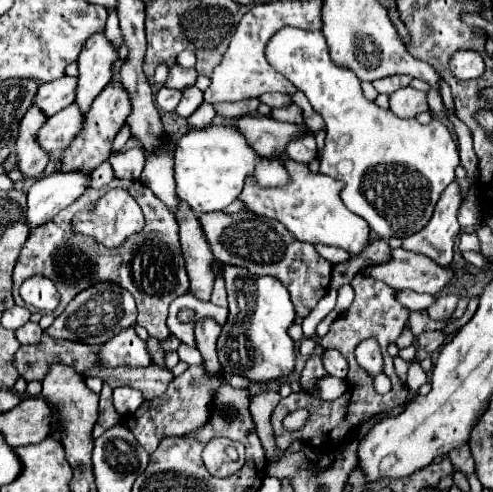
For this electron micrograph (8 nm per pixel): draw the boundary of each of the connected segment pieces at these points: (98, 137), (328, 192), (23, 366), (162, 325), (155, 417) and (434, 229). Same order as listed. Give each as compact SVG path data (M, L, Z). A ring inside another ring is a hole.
M120 83L106 85L104 91L94 99L94 103L88 109L88 113L84 115L84 127L74 137L70 147L62 153L62 157L60 157L58 165L56 165L56 171L58 173L66 173L66 171L90 173L102 161L106 161L110 157L110 151L112 151L112 141L114 141L116 133L124 127L128 113L130 113L130 101L128 101L128 95L126 95L124 87Z
M286 153L272 155L270 159L278 159L278 163L284 165L290 179L282 187L262 187L254 177L248 177L244 183L244 191L238 195L238 199L244 203L244 209L268 219L280 221L298 241L304 243L324 243L346 249L350 255L356 255L356 251L362 251L366 247L370 229L366 227L366 221L358 215L354 215L340 199L342 181L332 179L322 173L312 173L308 169L308 163L298 163L290 159Z
M46 333L42 335L42 341L36 345L22 345L16 353L14 365L18 367L20 375L26 381L42 381L54 363L64 363L76 369L78 375L84 375L84 371L100 367L98 351L102 345L86 345L78 341L64 341L64 339L52 339Z
M114 179L110 187L124 187L132 191L132 197L140 205L146 217L146 225L140 233L130 235L120 247L106 249L98 241L94 241L88 235L78 235L72 229L72 215L80 211L82 201L76 199L72 205L62 209L50 223L34 229L24 243L20 257L14 267L14 299L16 305L24 305L20 299L20 285L30 275L44 275L54 281L58 293L60 293L60 305L54 309L54 317L58 317L64 307L84 289L96 285L96 283L116 283L132 293L136 305L138 305L138 325L148 331L150 337L168 337L170 331L166 327L168 317L168 305L172 297L184 295L188 291L188 275L184 267L184 255L180 249L178 239L178 223L176 217L170 215L170 209L158 201L158 197L140 181L124 181Z
M190 366L180 376L175 377L160 397L144 401L134 415L128 415L128 427L134 431L138 443L152 453L164 437L170 435L188 435L190 431L202 427L210 415L210 399L214 391L224 381L223 376L206 375L203 366Z
M450 183L444 189L428 225L422 231L410 235L408 239L402 239L402 249L426 255L434 259L434 263L438 263L440 267L448 267L452 263L454 241L460 233L460 203L462 199L458 193L458 183Z

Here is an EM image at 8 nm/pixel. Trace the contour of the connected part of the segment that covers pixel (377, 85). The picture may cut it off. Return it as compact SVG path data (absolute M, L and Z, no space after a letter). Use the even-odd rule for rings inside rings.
M392 75L392 77L378 79L378 81L374 81L372 85L374 85L374 89L376 89L378 93L390 95L390 93L394 93L394 91L400 89L400 87L406 87L410 81L412 81L410 75Z

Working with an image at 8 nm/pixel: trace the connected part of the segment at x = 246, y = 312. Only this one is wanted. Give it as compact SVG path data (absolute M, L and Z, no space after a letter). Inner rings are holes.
M224 265L224 275L228 289L228 319L218 337L218 359L224 377L240 375L248 379L248 385L282 383L292 375L296 361L294 341L288 335L296 311L286 287L274 277L256 277L240 267Z

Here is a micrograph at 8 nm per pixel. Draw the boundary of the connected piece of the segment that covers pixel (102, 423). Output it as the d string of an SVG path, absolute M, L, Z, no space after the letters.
M104 383L104 389L100 393L100 411L98 411L98 421L94 427L94 437L102 435L102 431L106 431L108 427L120 421L122 421L122 415L118 415L112 407L112 389L108 387L108 383Z

